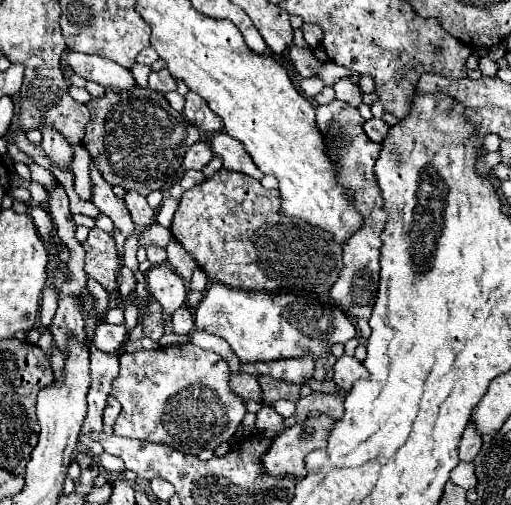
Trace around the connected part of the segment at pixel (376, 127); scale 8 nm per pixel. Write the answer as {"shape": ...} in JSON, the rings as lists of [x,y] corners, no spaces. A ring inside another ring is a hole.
{"shape":[[[368,119],[364,123],[364,133],[374,141],[374,143],[382,143],[382,137],[386,137],[386,129],[388,125],[382,119]]]}

